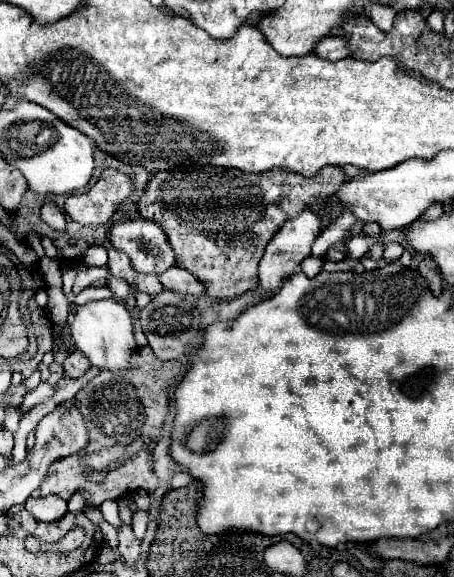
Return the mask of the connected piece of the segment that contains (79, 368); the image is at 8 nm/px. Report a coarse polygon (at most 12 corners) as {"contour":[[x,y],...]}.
{"contour":[[83,353],[65,359],[65,375],[81,377],[91,367]]}

